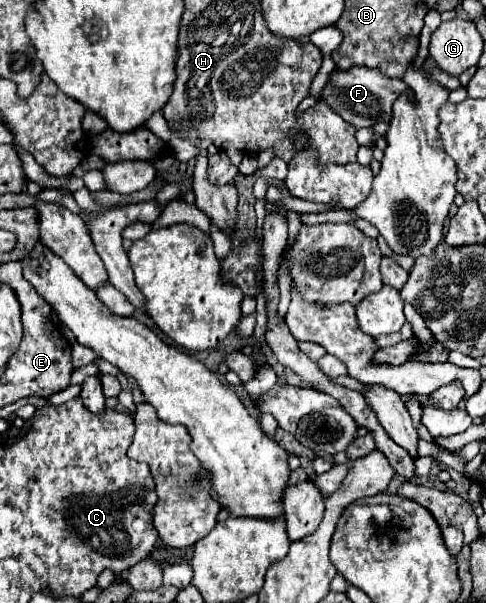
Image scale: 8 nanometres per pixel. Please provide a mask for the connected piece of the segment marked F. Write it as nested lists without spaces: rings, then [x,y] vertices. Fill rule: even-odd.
[[[359,65],[353,69],[335,67],[335,71],[329,75],[329,81],[325,83],[325,87],[321,91],[321,99],[337,115],[341,115],[345,121],[349,121],[349,125],[353,125],[355,129],[363,129],[363,127],[373,127],[381,121],[389,123],[391,105],[395,103],[395,99],[401,93],[407,93],[407,85],[401,79],[383,77],[381,69],[365,69],[365,65]]]

